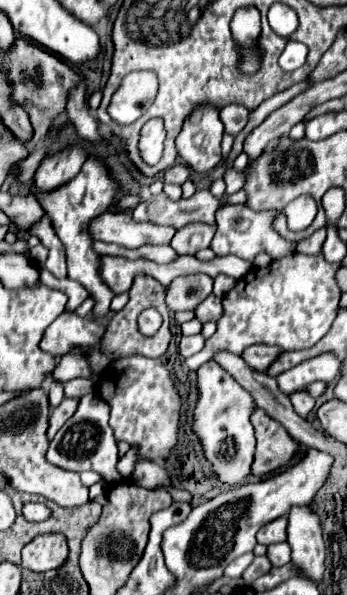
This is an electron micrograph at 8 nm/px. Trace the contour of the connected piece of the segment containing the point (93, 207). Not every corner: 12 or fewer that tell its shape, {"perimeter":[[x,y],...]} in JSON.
{"perimeter":[[92,155],[68,183],[26,185],[66,247],[68,277],[106,315],[114,295],[100,283],[88,223],[120,189]]}

